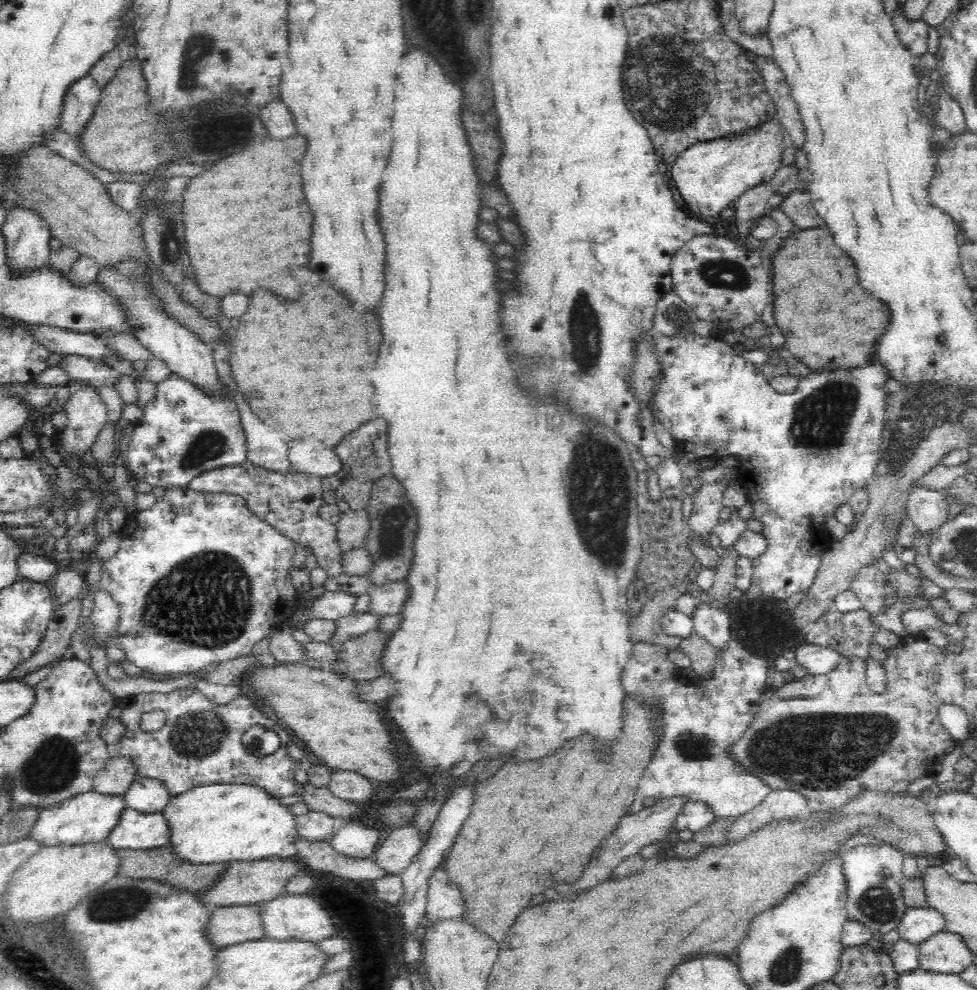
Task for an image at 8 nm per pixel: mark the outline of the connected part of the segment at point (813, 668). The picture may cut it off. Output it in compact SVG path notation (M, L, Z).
M808 642L796 648L795 654L795 665L802 665L808 671L808 674L830 672L843 657L840 649Z

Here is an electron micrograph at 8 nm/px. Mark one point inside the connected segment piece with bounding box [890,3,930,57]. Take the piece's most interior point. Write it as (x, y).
(913, 33)

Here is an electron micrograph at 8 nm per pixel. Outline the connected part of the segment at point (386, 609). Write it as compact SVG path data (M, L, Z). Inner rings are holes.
M404 578L381 585L371 585L367 592L370 593L370 611L384 617L402 612L406 598L410 596L410 585Z

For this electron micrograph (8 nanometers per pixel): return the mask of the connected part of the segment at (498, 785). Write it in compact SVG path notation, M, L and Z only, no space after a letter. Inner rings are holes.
M626 693L624 700L622 700L622 718L620 725L620 732L618 736L615 736L612 744L596 744L596 736L592 734L582 734L582 736L576 736L576 738L570 738L562 744L562 748L558 748L556 752L552 752L550 756L540 756L540 758L532 758L532 760L508 760L493 776L492 778L486 778L482 780L476 786L474 792L474 800L472 808L470 810L469 818L464 822L460 833L454 840L454 846L448 850L446 858L442 865L442 868L448 868L448 874L452 878L452 882L458 882L462 886L462 892L464 892L464 898L468 900L468 906L470 906L470 922L474 926L478 926L480 930L488 932L490 936L494 936L494 940L502 942L504 936L508 934L508 928L512 926L514 918L518 916L518 912L530 902L530 898L534 894L542 894L544 889L554 889L556 883L566 881L571 883L576 880L583 871L583 868L592 859L592 852L599 846L601 840L605 838L608 833L614 832L618 820L622 819L622 816L626 816L629 812L629 808L637 795L638 784L644 770L651 764L654 752L657 752L658 744L664 736L664 721L662 721L662 708L658 707L658 704L653 700L644 700L642 696L634 696L633 693ZM512 892L520 894L522 898L512 898Z

